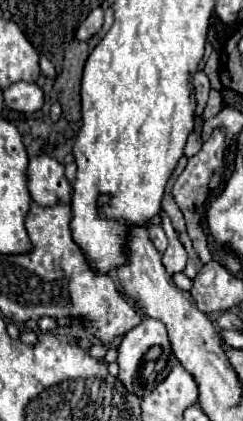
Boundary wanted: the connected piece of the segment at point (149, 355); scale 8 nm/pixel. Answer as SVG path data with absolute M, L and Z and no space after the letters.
M143 317L143 321L123 337L117 353L119 353L117 355L117 365L119 365L117 377L125 385L125 389L131 391L137 397L149 395L171 371L169 369L171 345L169 345L169 339L167 339L165 325L157 319Z

